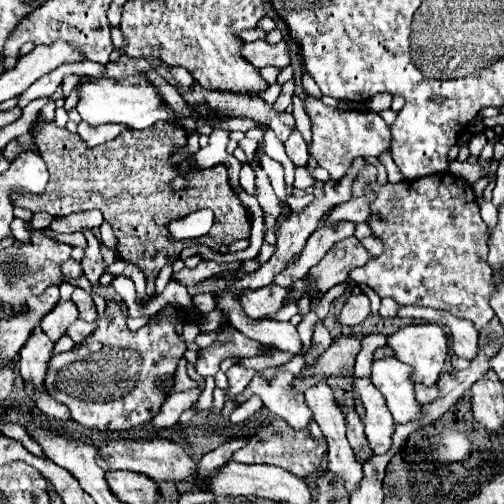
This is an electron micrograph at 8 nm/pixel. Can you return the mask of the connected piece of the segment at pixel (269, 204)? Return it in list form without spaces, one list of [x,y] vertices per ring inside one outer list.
[[[256,172],[256,190],[258,190],[258,202],[264,210],[264,220],[266,220],[266,228],[272,228],[276,224],[276,218],[280,214],[280,200],[274,194],[272,186],[270,186],[270,178],[262,172]]]

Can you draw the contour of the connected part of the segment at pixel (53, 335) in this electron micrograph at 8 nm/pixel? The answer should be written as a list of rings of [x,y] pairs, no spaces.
[[[60,300],[56,304],[56,308],[42,318],[40,326],[42,326],[42,330],[48,334],[48,338],[52,342],[58,342],[66,334],[68,326],[72,322],[76,322],[76,320],[78,320],[76,304],[72,300]]]

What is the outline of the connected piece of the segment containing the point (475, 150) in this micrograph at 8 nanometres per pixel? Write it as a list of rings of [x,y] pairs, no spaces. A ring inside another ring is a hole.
[[[476,133],[468,144],[470,154],[473,156],[479,156],[484,146],[487,144],[488,139],[484,133]]]

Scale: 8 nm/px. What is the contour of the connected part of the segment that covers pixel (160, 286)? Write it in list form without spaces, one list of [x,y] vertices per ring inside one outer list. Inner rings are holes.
[[[168,264],[162,268],[157,277],[157,290],[155,292],[155,295],[158,295],[163,292],[166,285],[171,279],[172,272],[173,272],[172,264]]]

